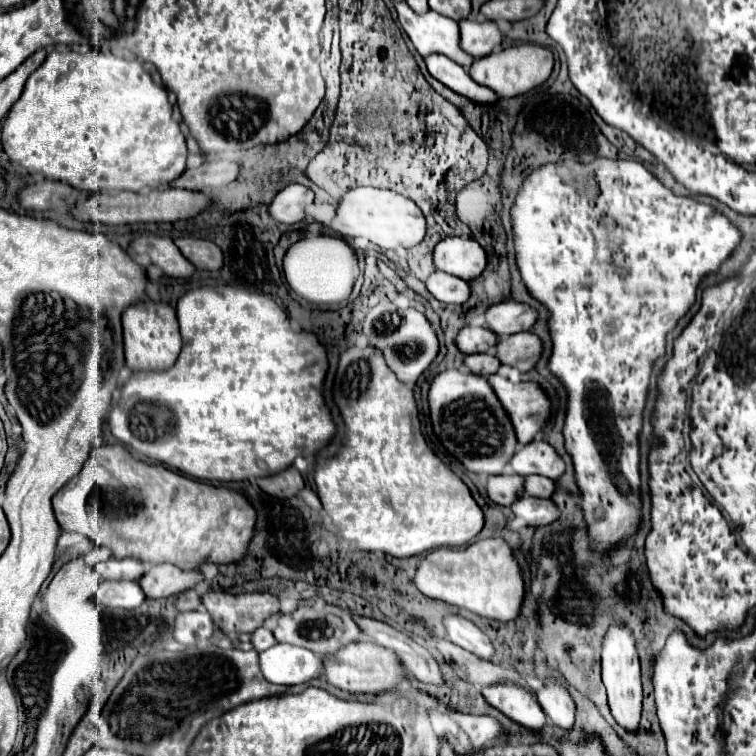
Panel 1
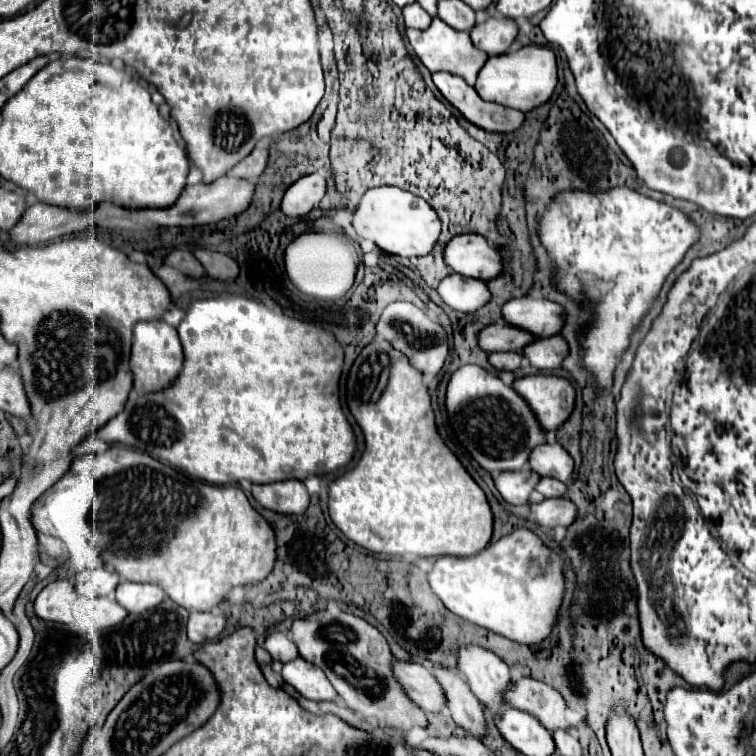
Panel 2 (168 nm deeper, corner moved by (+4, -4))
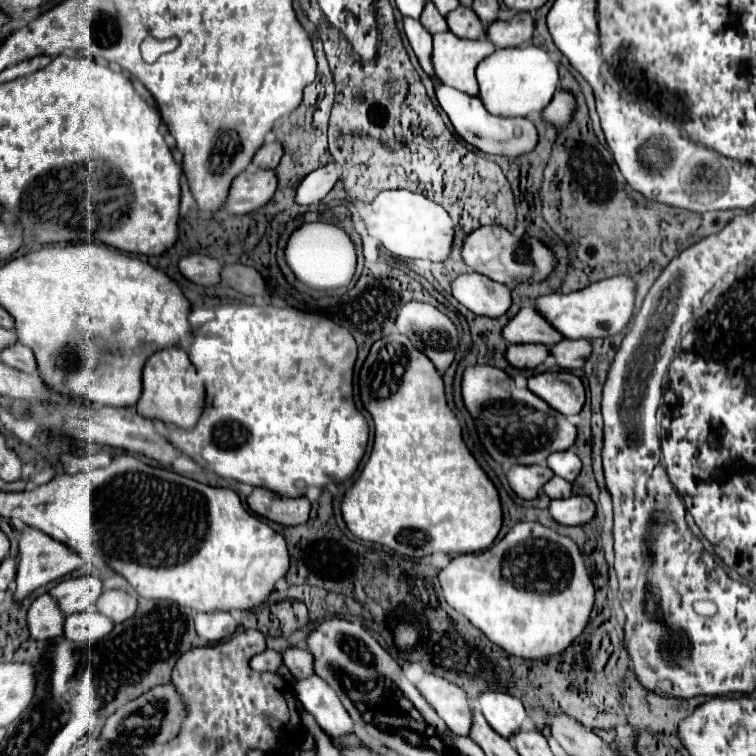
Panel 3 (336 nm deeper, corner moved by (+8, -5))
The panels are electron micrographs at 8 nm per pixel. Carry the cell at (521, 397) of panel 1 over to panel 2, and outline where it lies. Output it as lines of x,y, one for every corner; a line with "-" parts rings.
528,375
516,379
512,387
530,403
548,433
556,433
558,427
574,411
576,391
572,383
564,377

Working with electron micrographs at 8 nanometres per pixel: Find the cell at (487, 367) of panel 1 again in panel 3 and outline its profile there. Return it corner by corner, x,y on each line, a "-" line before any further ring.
512,344
506,350
506,360
514,368
536,368
548,356
548,348
542,344

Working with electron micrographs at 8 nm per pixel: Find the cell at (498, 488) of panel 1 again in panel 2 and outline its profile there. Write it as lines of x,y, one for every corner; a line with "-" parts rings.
532,469
522,471
502,471
496,475
496,489
500,495
512,503
512,505
524,505
530,499
530,493
534,491
536,483
540,481
540,475

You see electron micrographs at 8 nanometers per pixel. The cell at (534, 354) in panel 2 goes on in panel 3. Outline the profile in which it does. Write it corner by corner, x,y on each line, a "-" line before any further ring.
564,338
550,348
550,354
554,356
556,364
564,370
582,368
582,364
590,356
590,352
592,352
592,348
590,348
588,340
568,340
568,338

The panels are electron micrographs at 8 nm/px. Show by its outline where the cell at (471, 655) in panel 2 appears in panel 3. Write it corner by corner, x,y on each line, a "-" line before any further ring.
486,690
474,704
484,714
488,724
504,738
512,738
518,728
526,726
526,710
522,702
508,692

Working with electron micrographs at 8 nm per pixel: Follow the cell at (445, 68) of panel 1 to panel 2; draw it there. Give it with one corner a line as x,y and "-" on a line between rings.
434,73
434,85
452,103
464,119
488,133
514,133
524,123
524,113
480,99
480,95
462,77
450,73

